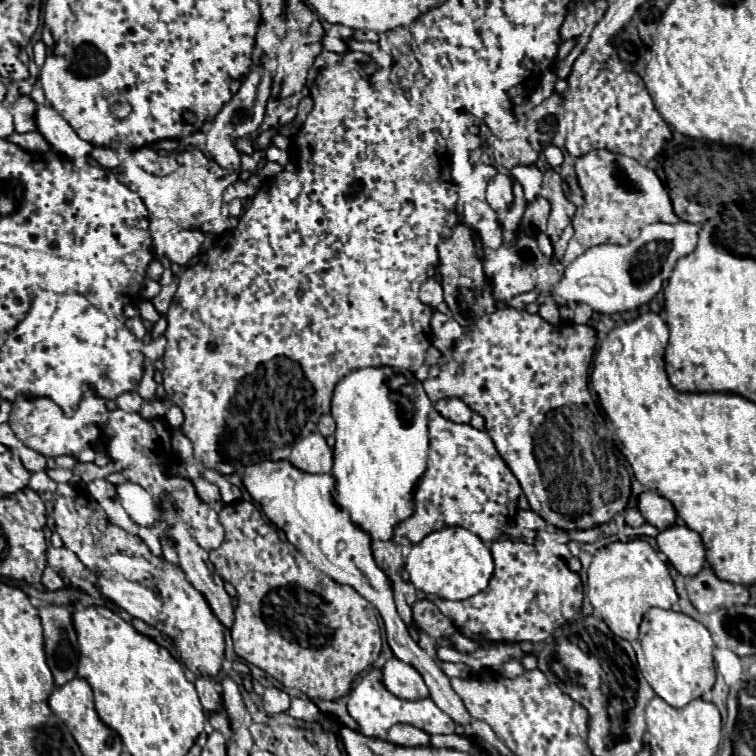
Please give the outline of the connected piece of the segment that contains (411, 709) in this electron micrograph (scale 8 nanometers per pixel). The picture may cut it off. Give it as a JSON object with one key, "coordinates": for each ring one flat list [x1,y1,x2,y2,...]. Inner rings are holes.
{"coordinates":[[368,669,364,673,364,677,356,683,356,687,348,695,348,703,346,703,348,715,360,727,360,733,364,733,370,739,384,739,388,729,396,723,414,725,416,729,424,731,426,735,432,735,432,733,448,735,448,733,452,733,450,719,432,703,430,697,416,699,416,701,404,701,404,699,394,697,380,681,382,681,382,669]]}

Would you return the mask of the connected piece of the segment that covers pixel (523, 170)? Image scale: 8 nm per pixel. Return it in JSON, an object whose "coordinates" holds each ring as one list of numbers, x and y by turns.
{"coordinates":[[518,165,510,171,510,175,520,183,522,191,524,191,524,199,532,201,542,185,542,173,536,167,526,167,526,165]]}

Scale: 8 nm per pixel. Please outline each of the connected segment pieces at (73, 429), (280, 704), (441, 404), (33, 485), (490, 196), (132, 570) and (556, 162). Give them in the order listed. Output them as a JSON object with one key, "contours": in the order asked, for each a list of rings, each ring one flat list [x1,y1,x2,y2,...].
{"contours":[[[84,389,80,407,76,409,72,417,64,417,60,409,46,397,36,397,36,399,22,397,14,401,8,427,12,429,18,441,22,441,28,449,48,459,48,457,58,457,58,455,76,457,82,449,90,447,102,435,102,427,106,423,108,423,108,409,104,401,92,401,92,389]],[[266,687,262,693,262,703,266,713,284,713,290,707,290,699,284,691,276,687]],[[456,397,440,399,436,403,436,411,442,413,444,417,448,417,454,423,468,423,470,421,470,415,472,415,470,407,462,399,456,399]],[[44,471,34,473,34,475,30,477,30,489,38,491,38,493,44,493,44,491,56,491,56,487,58,487,58,485,56,485]],[[496,173,496,177,488,183,488,191,486,191,486,199,488,205,494,211,506,211,512,205,512,187,510,187,510,177,506,175,506,193,504,193,504,173]],[[114,553,108,563,116,573,128,577,130,581,146,581,152,573,152,563,144,561,144,557,124,557,124,553]],[[548,144,543,147,542,151,544,152,546,161,551,168,559,168,561,166,564,160,561,148,553,144]]]}

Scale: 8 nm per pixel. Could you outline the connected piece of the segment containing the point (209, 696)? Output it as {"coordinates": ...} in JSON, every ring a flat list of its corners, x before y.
{"coordinates":[[196,677,194,681,196,691,200,695,200,703,204,705,206,713,214,713,220,711,220,691,218,691,218,683,210,677]]}

